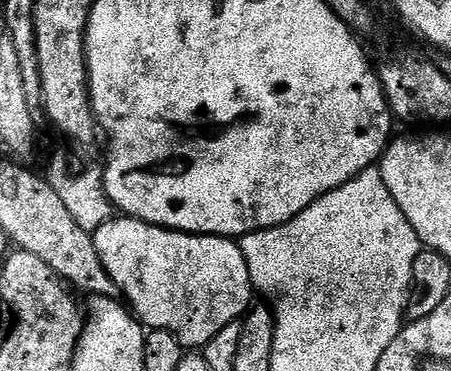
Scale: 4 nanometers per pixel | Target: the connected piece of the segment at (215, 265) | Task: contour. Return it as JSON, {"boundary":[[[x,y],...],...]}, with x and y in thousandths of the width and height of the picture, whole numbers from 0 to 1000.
{"boundary":[[[275,580],[244,585],[202,636],[228,720],[273,801],[277,790],[275,809],[313,876],[330,887],[379,892],[379,903],[388,903],[388,914],[397,914],[412,943],[443,943],[461,919],[477,914],[477,903],[486,903],[503,871],[534,865],[554,830],[552,809],[565,801],[548,698],[532,658],[506,639],[466,639],[461,628],[399,628],[395,617],[364,617],[357,606],[337,606],[310,596],[306,585]]]}

